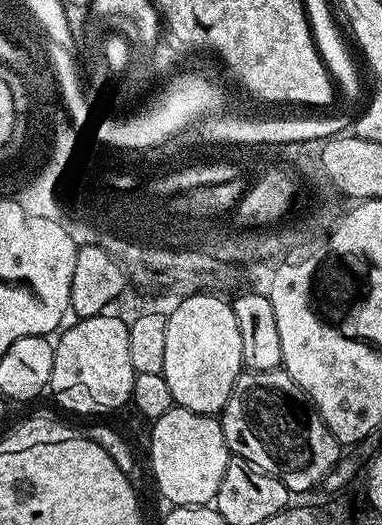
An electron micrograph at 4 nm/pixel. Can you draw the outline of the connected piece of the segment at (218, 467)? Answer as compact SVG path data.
M173 408L161 418L155 419L152 426L152 474L156 477L156 486L162 497L172 506L207 506L213 501L222 484L222 476L228 467L230 451L219 417L211 414L199 414L189 410Z

